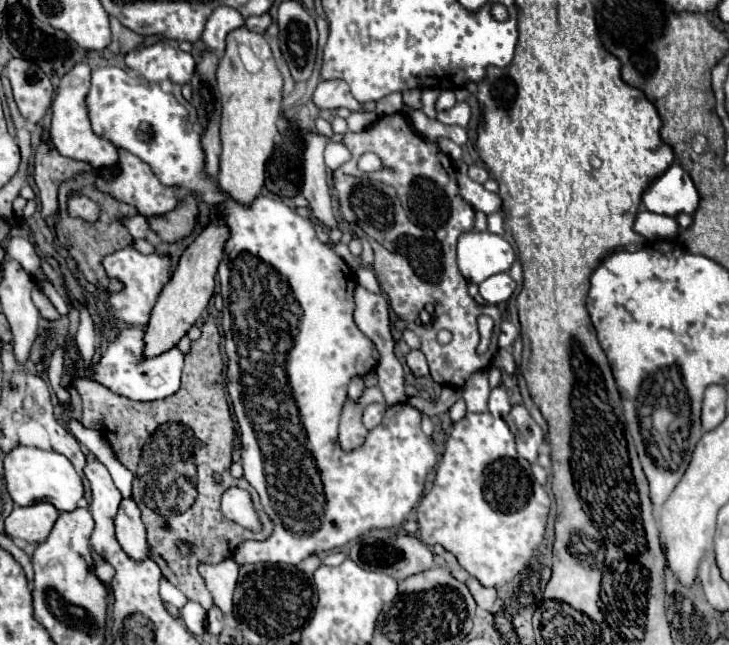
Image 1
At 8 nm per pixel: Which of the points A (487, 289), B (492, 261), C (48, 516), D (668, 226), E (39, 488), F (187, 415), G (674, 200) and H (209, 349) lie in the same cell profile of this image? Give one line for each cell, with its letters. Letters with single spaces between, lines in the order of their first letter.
A
B
C
D
E
F H
G

